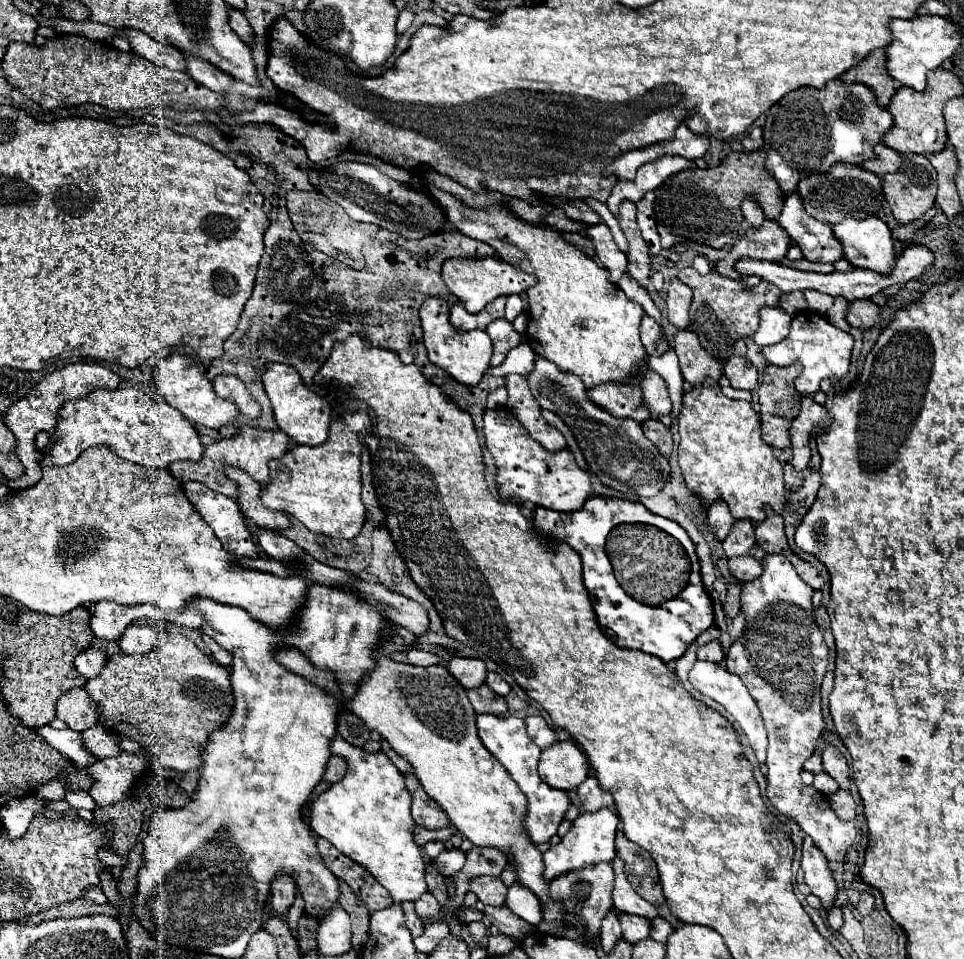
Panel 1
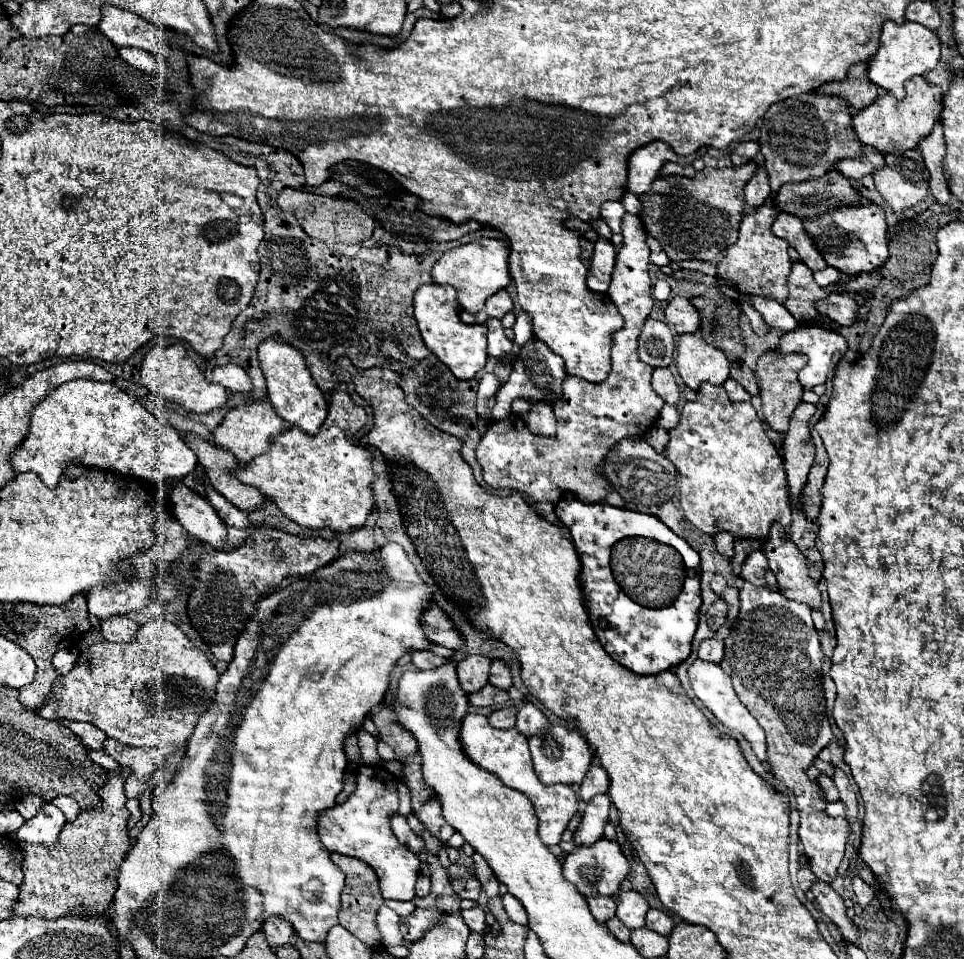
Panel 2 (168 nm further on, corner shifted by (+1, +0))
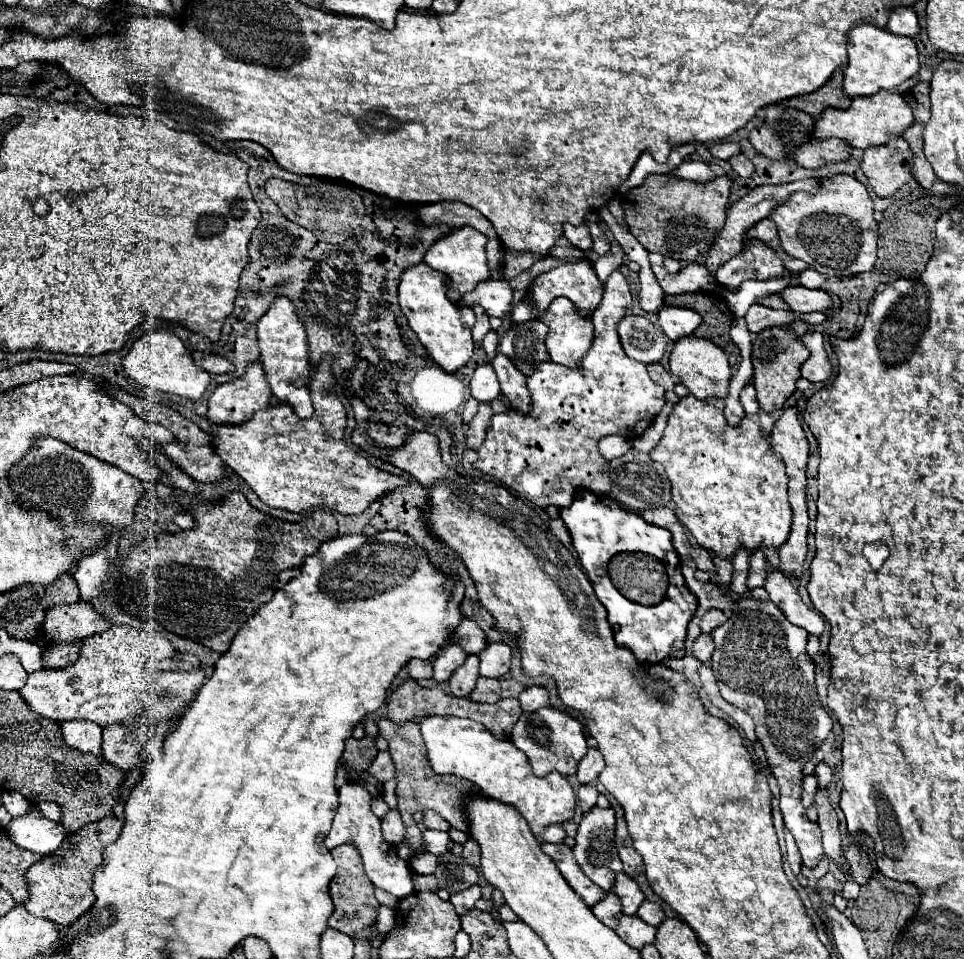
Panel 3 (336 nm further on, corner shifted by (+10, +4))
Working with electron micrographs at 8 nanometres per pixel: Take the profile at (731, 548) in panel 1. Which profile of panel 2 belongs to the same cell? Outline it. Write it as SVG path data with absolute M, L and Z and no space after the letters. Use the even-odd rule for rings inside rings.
M737 539L735 541L735 557L731 559L731 567L737 577L741 575L741 565L749 557L749 553L757 551L761 547L763 547L763 541L757 541L757 539Z

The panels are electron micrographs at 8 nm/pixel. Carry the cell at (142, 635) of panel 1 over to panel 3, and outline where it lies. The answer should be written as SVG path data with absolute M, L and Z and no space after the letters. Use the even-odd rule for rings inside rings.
M84 601L74 605L56 605L44 617L44 631L56 643L76 643L110 627L110 619L96 613L94 607Z

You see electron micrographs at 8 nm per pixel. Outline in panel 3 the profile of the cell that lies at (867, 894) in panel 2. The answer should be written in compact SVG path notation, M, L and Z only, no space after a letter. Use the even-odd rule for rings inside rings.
M850 845L846 851L846 859L850 863L850 879L858 885L866 885L872 875L872 865L868 863L868 857L860 845Z

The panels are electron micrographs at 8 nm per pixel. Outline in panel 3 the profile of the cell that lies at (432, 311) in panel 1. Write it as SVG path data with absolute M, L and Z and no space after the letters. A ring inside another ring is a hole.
M420 263L416 267L410 267L410 271L406 271L406 275L400 277L398 301L400 301L402 313L408 319L410 329L416 333L416 337L432 355L432 359L444 371L456 373L460 367L464 367L470 361L474 353L472 329L476 323L476 317L472 309L460 309L456 303L452 303L446 297L448 285L450 285L450 279L444 273L438 273L430 269L426 263Z

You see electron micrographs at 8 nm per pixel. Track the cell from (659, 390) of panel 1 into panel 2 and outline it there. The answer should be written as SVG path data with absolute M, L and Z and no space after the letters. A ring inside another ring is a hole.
M661 367L661 369L653 371L653 389L669 405L677 405L679 399L681 399L681 391L675 383L675 377L667 367Z

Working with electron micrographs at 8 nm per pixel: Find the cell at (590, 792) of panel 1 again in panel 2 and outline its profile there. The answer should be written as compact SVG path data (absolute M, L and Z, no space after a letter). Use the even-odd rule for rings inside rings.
M593 763L579 787L579 795L583 801L589 801L591 797L599 795L599 793L607 793L609 789L609 777L607 777L607 771L603 771L601 765Z

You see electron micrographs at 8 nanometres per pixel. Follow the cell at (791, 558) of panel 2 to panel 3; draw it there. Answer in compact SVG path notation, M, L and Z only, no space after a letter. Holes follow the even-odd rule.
M768 561L768 577L766 577L764 589L768 591L770 601L774 601L782 609L782 613L790 623L806 629L812 635L818 635L818 637L822 635L824 619L802 601L800 593L792 585L792 579L786 573L782 573L780 567L774 565L772 561Z

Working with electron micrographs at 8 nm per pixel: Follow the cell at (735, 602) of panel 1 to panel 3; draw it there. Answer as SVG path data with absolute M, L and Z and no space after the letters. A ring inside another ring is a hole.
M710 609L704 617L702 617L702 621L700 621L700 629L704 631L704 633L712 633L718 625L722 625L726 621L726 615L720 611L720 609Z

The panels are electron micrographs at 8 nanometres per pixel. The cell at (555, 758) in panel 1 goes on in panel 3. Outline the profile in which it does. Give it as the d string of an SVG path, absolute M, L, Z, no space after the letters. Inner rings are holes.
M542 707L538 713L522 713L518 723L512 731L512 743L526 753L534 775L544 777L546 773L560 773L560 775L576 775L580 759L586 755L586 737L576 719L568 713L562 713L552 707Z

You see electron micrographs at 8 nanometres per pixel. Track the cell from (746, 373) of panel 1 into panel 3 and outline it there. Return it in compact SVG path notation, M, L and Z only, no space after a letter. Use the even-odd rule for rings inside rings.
M746 383L746 385L744 385L744 389L742 389L742 393L740 393L740 401L742 401L744 411L746 411L748 415L758 413L758 403L756 403L756 387L754 387L752 383Z

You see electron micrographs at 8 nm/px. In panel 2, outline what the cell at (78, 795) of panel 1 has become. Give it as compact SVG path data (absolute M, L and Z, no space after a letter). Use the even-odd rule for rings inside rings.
M57 797L55 801L51 801L53 805L57 805L61 811L63 811L63 815L67 817L67 821L75 821L77 819L77 815L79 815L79 805L77 805L77 801L73 801L71 797Z

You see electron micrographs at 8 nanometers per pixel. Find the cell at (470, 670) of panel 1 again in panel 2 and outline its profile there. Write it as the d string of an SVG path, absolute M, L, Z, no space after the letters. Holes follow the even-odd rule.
M469 655L463 661L459 661L457 675L459 675L459 683L467 695L475 693L487 685L489 665L491 665L491 659L483 657L483 655Z

